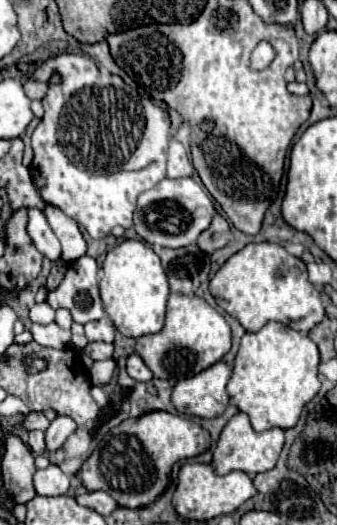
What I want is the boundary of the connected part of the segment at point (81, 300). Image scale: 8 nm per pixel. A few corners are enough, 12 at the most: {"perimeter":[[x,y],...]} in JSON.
{"perimeter":[[96,259],[66,265],[46,299],[76,323],[106,317],[98,295]]}

